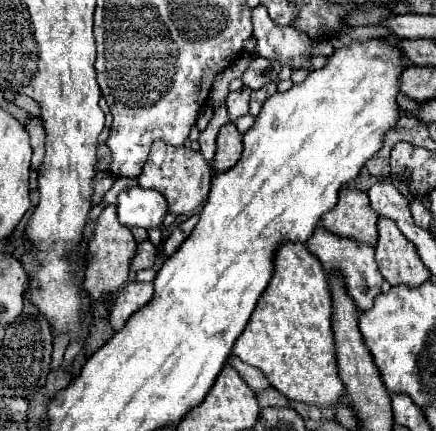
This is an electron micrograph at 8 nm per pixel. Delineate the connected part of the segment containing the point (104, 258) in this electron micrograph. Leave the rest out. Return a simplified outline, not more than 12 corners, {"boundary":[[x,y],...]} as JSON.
{"boundary":[[110,204],[88,240],[84,290],[98,300],[126,282],[136,240]]}

